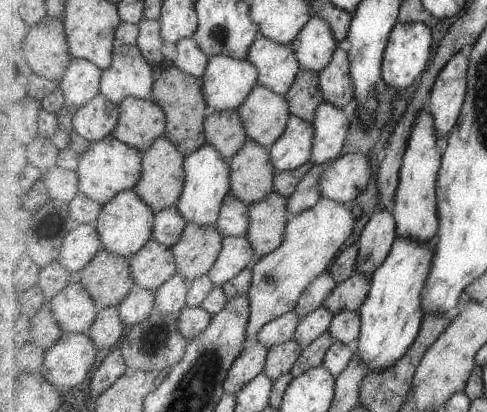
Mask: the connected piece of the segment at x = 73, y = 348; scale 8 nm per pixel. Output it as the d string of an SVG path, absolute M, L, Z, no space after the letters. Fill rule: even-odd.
M64 332L58 343L47 350L39 372L66 392L92 378L98 350L89 333Z

